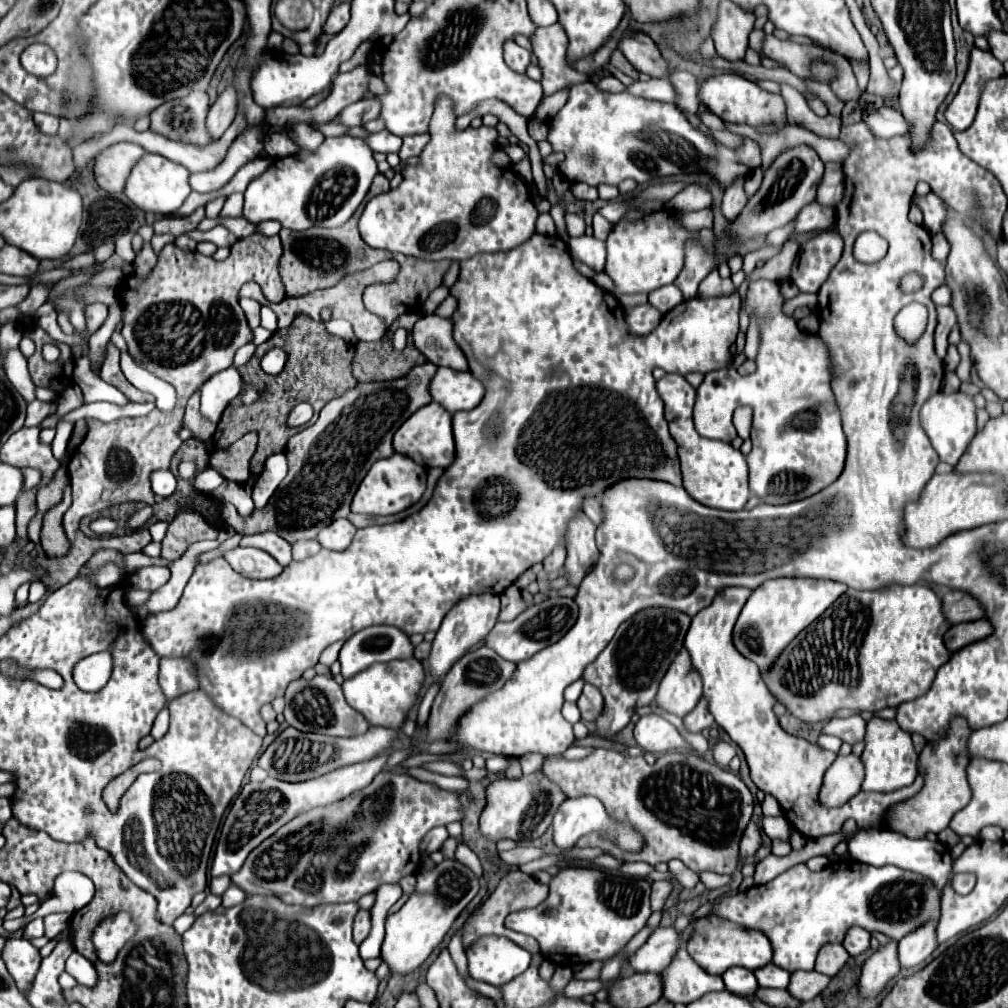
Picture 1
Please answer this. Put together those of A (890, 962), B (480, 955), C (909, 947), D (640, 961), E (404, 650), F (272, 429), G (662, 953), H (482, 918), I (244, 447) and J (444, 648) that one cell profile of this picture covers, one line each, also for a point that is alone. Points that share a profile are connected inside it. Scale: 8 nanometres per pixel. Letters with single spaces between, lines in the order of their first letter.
A
B
C
D G
E
F
H
I
J

